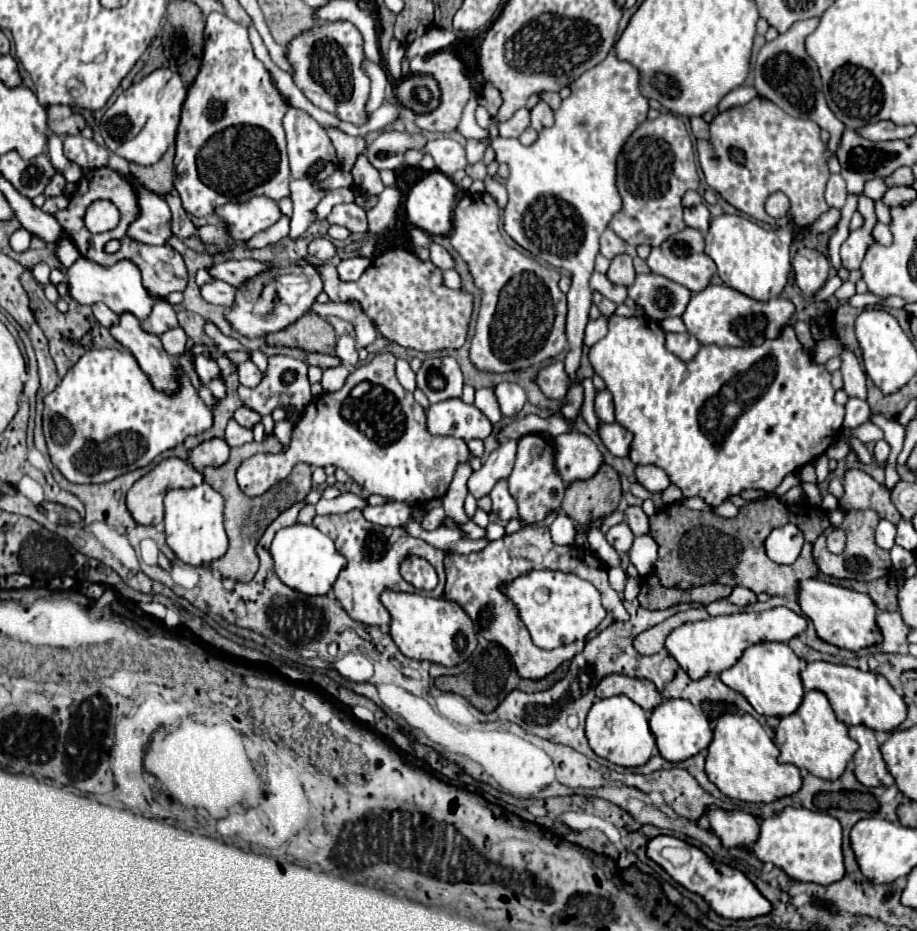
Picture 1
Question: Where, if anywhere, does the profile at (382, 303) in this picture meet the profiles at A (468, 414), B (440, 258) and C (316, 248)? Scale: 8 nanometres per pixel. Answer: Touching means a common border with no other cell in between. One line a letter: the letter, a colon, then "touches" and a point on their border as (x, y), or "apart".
A: apart
B: touches (435, 265)
C: touches (325, 263)

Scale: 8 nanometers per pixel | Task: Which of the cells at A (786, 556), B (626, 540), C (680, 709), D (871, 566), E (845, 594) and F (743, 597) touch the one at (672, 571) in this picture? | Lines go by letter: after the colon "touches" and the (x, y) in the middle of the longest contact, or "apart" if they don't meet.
A: touches (783, 563)
B: apart
C: apart
D: touches (837, 577)
E: touches (862, 592)
F: touches (745, 587)

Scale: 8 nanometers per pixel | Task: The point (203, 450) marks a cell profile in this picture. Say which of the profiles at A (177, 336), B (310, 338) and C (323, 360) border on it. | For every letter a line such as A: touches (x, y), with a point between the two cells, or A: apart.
A: apart
B: apart
C: apart

